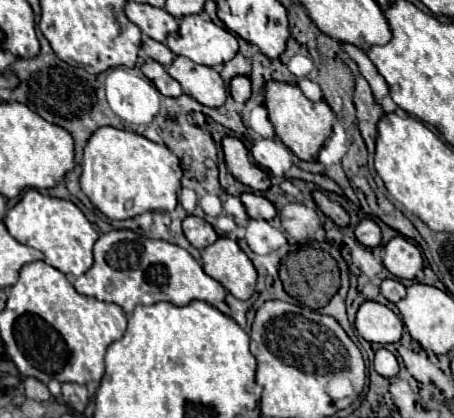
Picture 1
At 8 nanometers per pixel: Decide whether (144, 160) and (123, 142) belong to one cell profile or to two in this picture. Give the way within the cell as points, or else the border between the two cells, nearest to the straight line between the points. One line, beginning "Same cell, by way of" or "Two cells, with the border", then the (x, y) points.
Same cell, by way of (126, 161)

